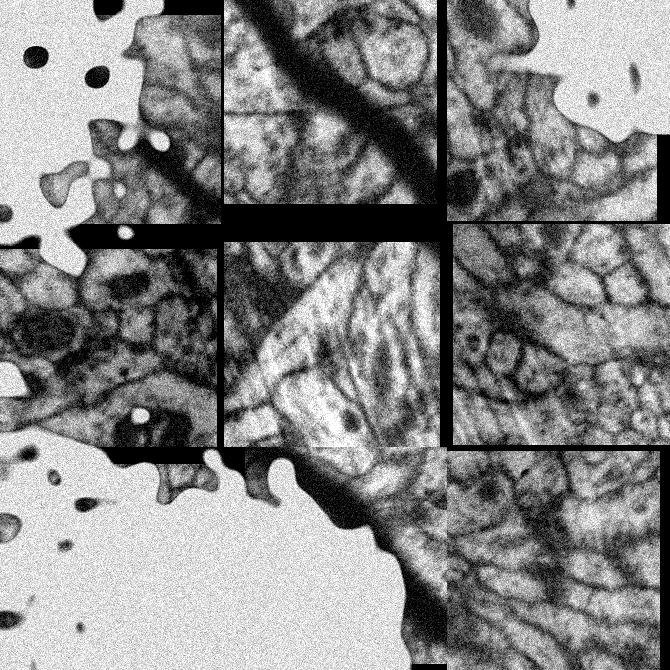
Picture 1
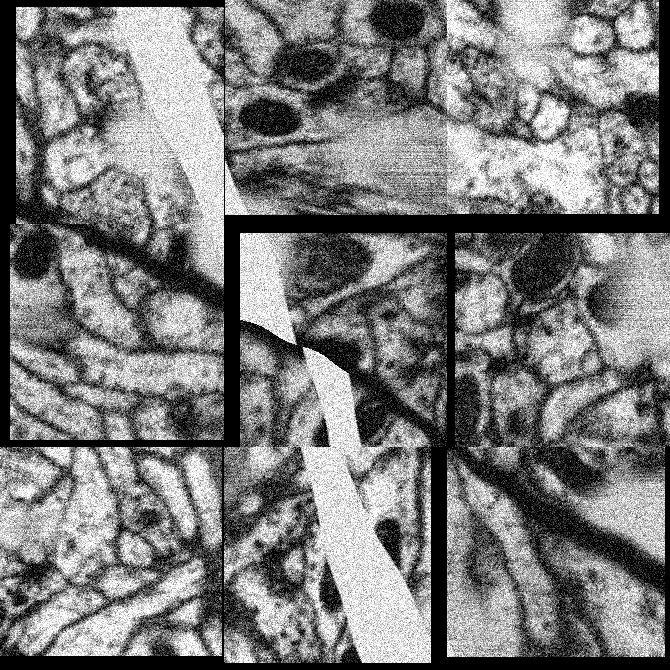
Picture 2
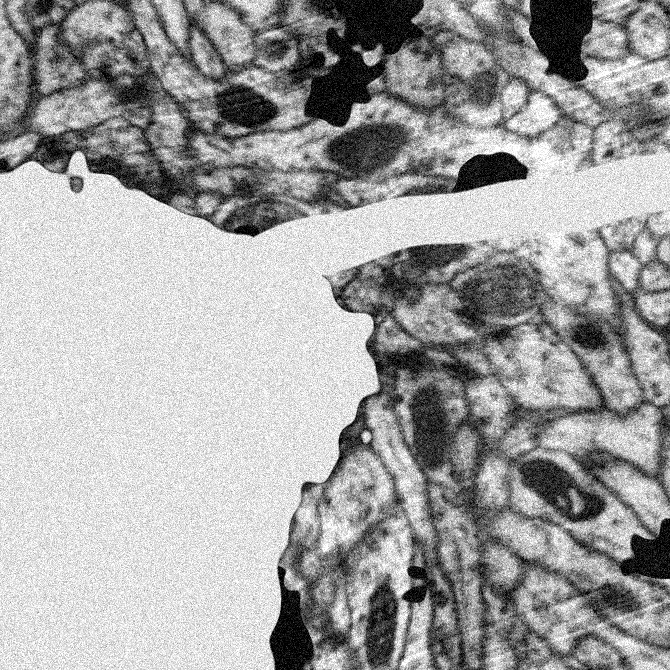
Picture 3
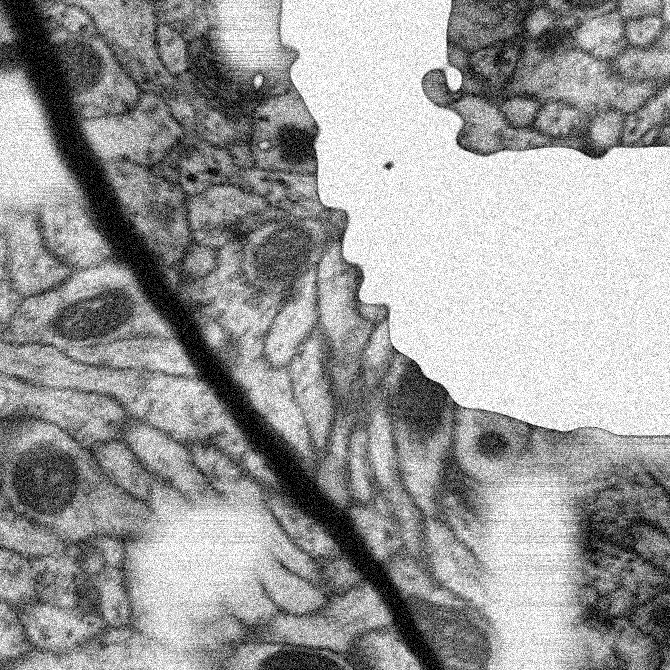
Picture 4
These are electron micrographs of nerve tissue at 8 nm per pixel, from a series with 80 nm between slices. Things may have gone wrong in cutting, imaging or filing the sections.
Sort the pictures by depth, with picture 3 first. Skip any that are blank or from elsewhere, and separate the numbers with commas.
3, 2, 1, 4

